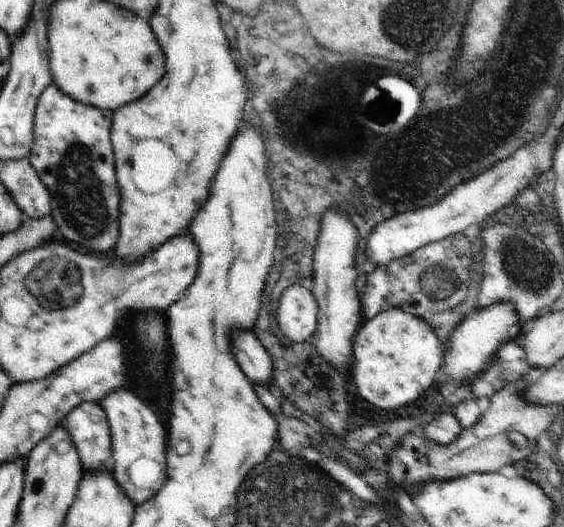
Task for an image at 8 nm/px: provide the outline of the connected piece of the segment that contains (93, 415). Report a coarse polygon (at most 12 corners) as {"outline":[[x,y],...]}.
{"outline":[[83,402],[65,417],[85,474],[113,458],[100,404]]}

